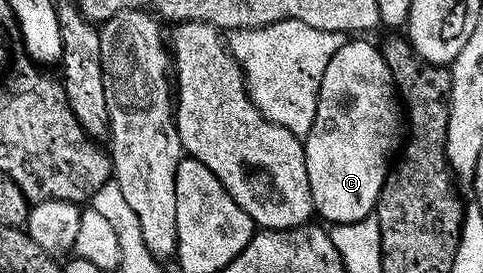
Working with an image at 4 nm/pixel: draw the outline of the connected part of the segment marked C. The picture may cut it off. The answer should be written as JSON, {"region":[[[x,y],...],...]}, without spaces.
{"region":[[[347,39],[324,67],[316,119],[304,135],[315,214],[334,225],[352,224],[371,216],[403,137],[404,109],[381,48],[370,41]]]}

